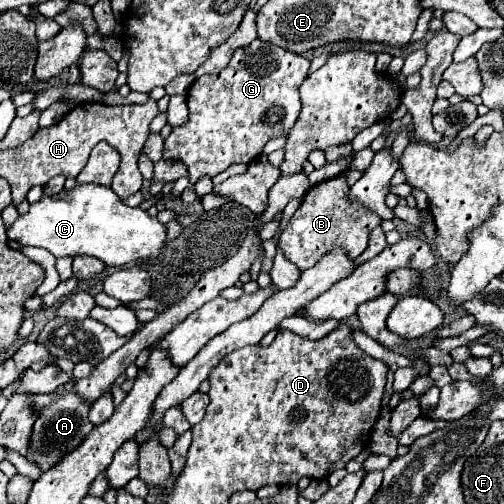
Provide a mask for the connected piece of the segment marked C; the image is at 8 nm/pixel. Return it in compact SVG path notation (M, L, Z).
M93 183L75 185L71 191L61 191L53 197L43 195L39 203L31 205L27 215L7 229L7 237L21 245L43 247L55 257L91 255L113 267L139 259L155 259L167 247L167 227L157 217L151 217L141 207L127 207L111 187Z

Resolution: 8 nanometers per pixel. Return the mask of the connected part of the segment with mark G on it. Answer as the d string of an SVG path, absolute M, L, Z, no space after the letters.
M255 39L251 45L237 49L217 77L203 75L191 85L187 93L189 123L175 127L163 149L163 159L179 159L189 169L191 185L181 195L185 203L197 199L193 185L201 175L215 177L233 163L251 163L269 139L291 131L301 111L297 85L307 75L309 61L305 57Z

